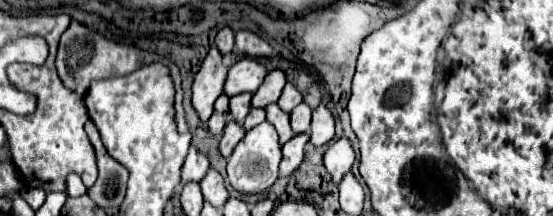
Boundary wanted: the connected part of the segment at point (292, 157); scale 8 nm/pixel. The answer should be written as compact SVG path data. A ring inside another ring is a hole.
M295 134L289 142L283 144L283 160L279 166L281 176L289 176L301 162L303 162L303 152L305 144L309 142L309 134Z

